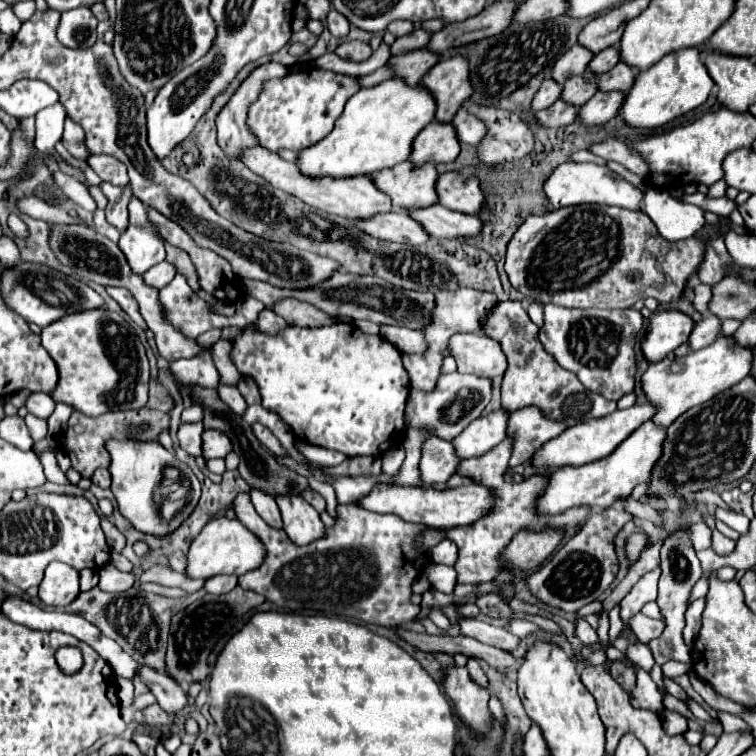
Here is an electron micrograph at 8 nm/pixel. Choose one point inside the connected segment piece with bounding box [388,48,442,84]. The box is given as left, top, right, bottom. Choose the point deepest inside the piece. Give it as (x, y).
(413, 65)

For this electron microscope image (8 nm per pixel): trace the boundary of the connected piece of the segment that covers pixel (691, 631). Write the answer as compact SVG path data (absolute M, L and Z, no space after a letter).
M694 600L686 612L686 628L684 628L684 642L688 646L694 644L694 636L698 634L698 624L702 624L702 608L704 600Z

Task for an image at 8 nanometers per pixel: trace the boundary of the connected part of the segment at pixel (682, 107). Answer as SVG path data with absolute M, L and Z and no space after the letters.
M682 48L678 52L666 54L660 62L640 72L634 86L628 90L626 100L622 104L622 116L630 126L636 128L658 128L688 110L704 104L714 88L714 80L710 78L704 60L698 48Z

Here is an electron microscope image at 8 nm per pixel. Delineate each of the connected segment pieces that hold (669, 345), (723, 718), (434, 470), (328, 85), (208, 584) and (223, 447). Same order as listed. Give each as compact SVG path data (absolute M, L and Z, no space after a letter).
M658 310L652 314L646 328L646 344L642 352L650 362L662 360L672 354L678 346L688 342L694 328L694 320L680 310Z
M718 712L718 718L724 726L724 732L752 732L752 728L740 718L740 716L734 716L734 714L728 714L728 712Z
M436 436L428 438L422 444L422 458L420 458L420 472L422 478L432 482L446 482L450 476L456 474L460 458L452 448L452 442L444 442Z
M308 68L290 72L282 78L268 80L256 102L248 108L246 124L250 132L258 138L258 144L278 152L278 150L304 150L320 142L326 134L332 132L334 122L344 110L344 104L350 96L360 90L358 76L346 76L332 70Z
M212 576L204 582L204 588L210 594L228 594L230 590L234 590L238 586L236 576Z
M206 430L204 436L204 458L210 460L210 458L226 458L226 454L232 452L232 440L224 434L224 432L218 432L218 430Z

